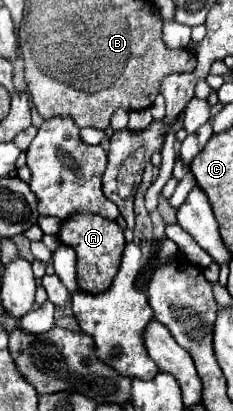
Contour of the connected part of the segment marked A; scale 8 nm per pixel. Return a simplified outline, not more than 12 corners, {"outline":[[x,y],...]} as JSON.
{"outline":[[94,213],[62,221],[76,251],[78,287],[104,293],[118,273],[124,233]]}

